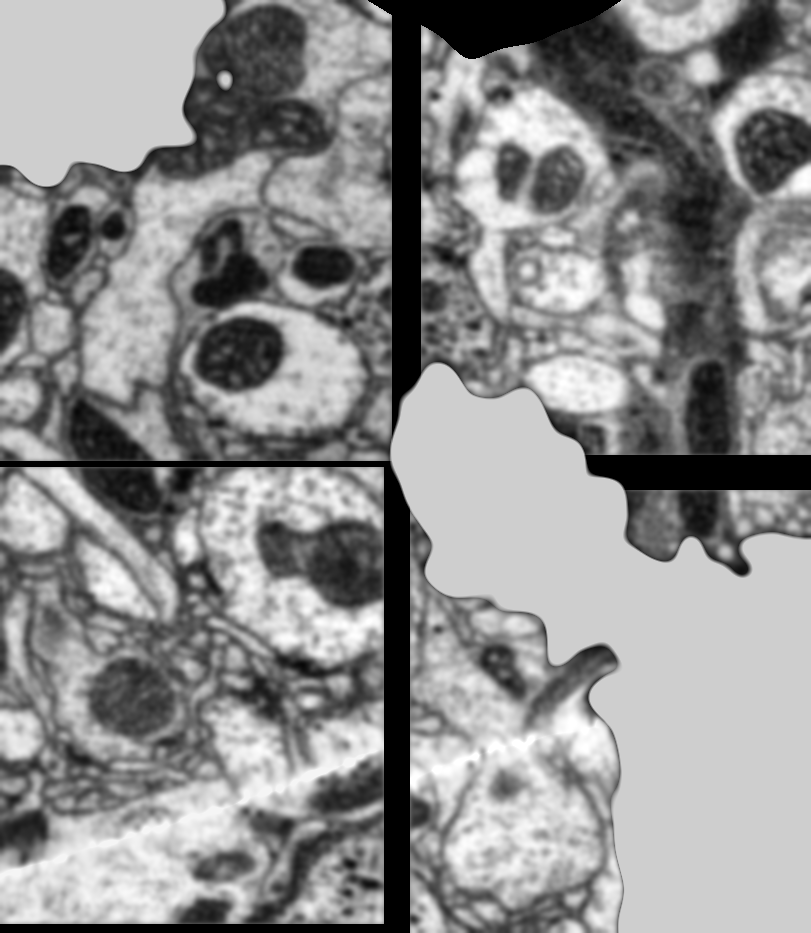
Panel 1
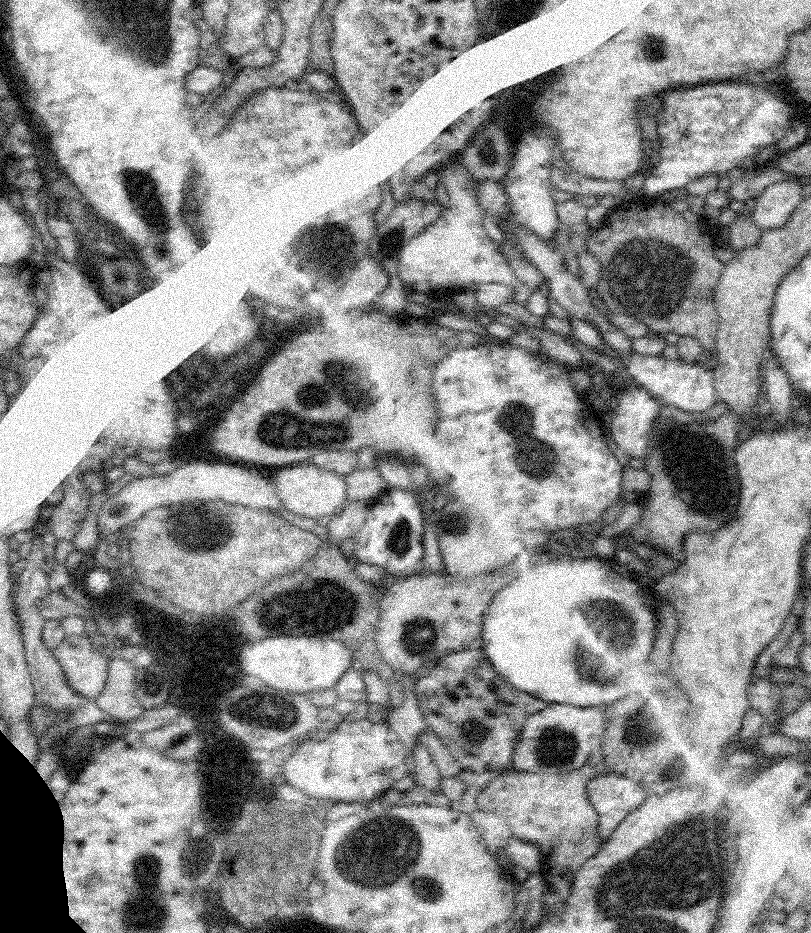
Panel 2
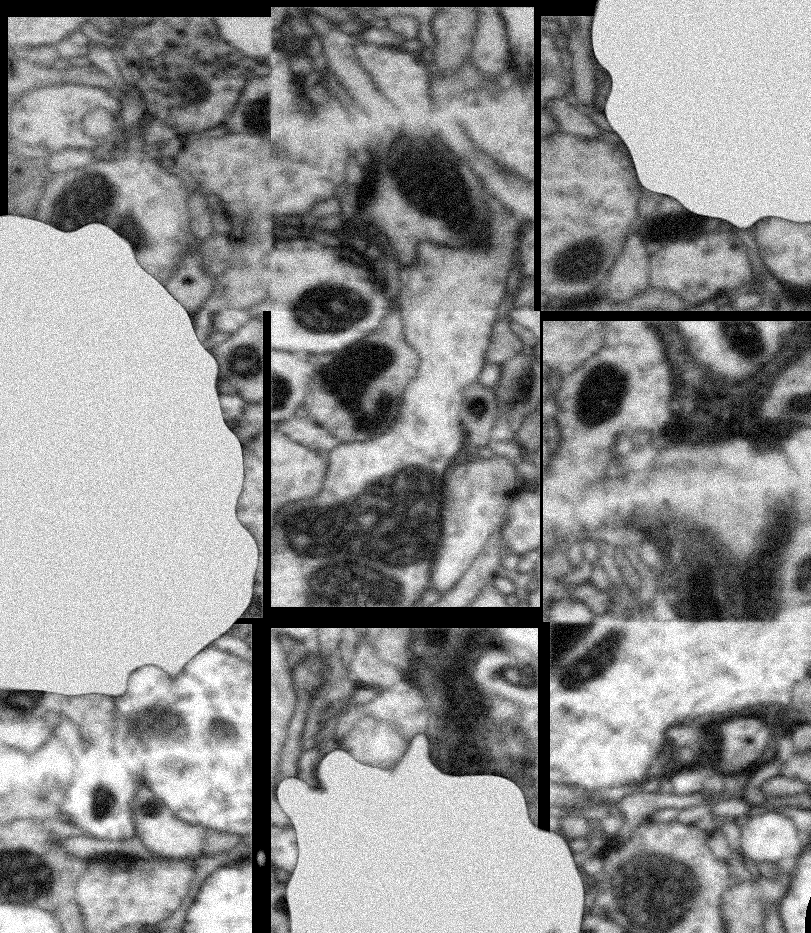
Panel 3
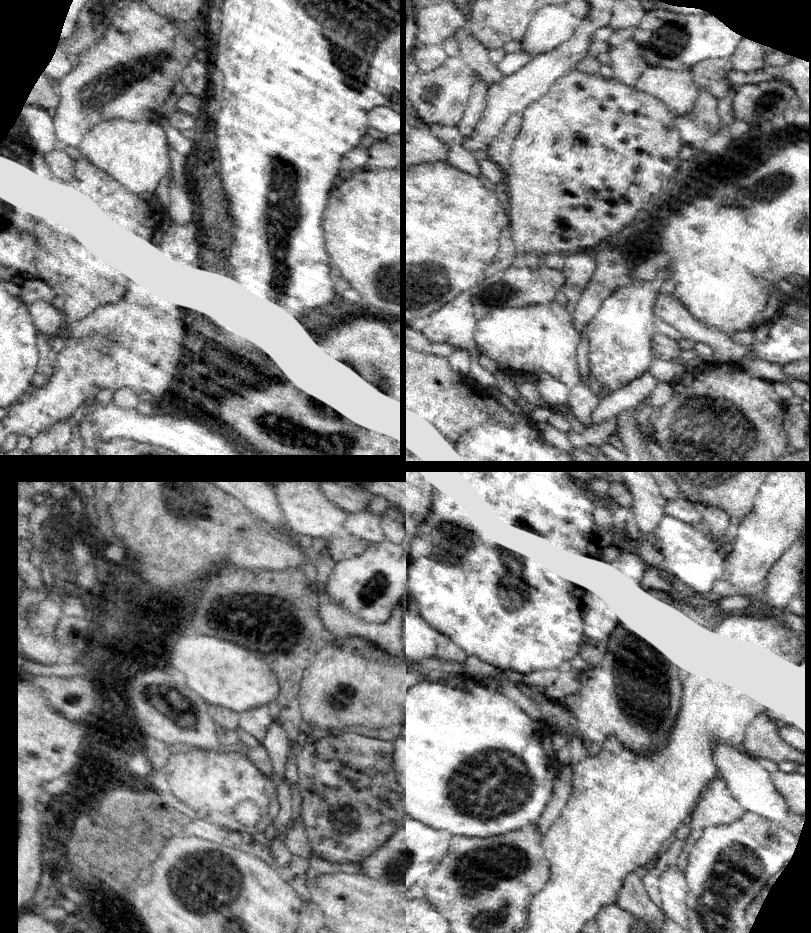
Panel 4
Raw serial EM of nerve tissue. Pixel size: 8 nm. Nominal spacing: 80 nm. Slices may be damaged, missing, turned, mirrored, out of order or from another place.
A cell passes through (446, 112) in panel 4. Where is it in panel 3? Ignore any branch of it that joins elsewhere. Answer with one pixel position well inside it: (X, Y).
(250, 360)

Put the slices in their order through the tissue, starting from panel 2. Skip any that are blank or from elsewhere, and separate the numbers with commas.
2, 4, 3, 1

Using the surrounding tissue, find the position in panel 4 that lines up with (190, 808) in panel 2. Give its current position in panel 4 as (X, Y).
(66, 764)

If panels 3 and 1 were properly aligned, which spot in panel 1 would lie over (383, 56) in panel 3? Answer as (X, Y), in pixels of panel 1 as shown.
(129, 606)

